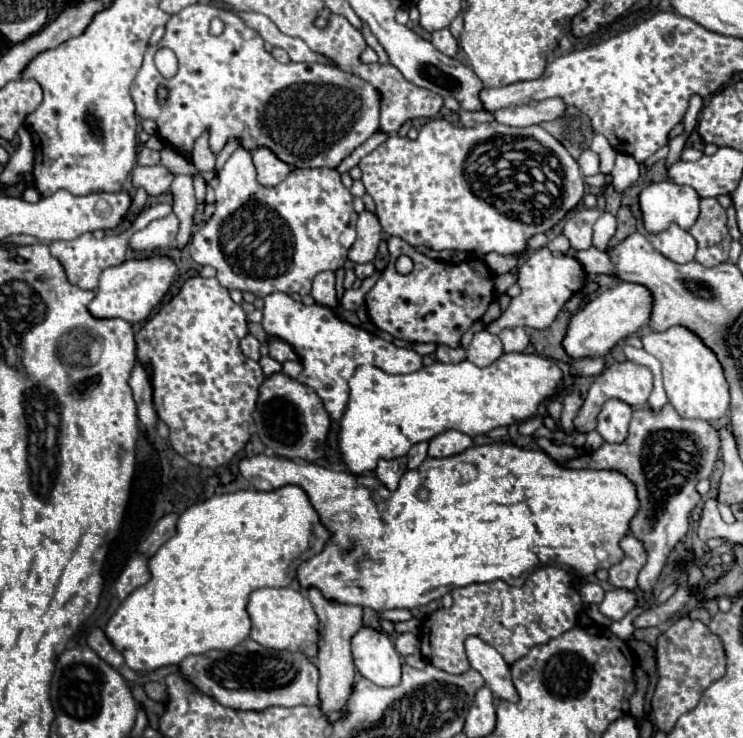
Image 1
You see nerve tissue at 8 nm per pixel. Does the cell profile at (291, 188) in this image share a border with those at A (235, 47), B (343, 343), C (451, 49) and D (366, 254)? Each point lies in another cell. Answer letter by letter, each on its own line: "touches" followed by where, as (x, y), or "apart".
A: touches (315, 167)
B: touches (277, 291)
C: apart
D: touches (355, 238)

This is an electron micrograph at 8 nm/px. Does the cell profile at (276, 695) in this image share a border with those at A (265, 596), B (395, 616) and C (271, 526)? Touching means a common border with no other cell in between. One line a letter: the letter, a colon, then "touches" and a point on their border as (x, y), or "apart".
A: touches (282, 649)
B: apart
C: touches (213, 649)

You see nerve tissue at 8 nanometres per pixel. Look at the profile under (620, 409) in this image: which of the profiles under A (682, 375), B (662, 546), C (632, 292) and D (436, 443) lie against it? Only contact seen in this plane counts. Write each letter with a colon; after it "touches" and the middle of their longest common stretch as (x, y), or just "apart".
A: apart
B: touches (627, 434)
C: apart
D: apart

